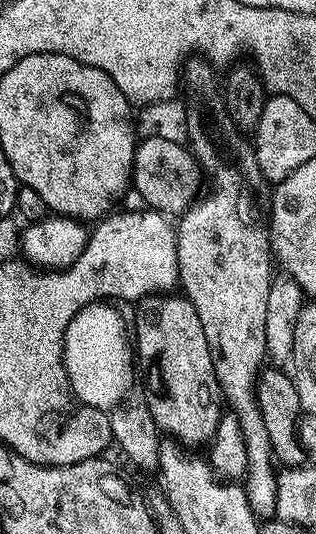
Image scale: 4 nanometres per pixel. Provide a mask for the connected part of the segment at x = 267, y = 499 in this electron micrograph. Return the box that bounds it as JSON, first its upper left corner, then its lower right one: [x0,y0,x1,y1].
[176,198,277,516]

